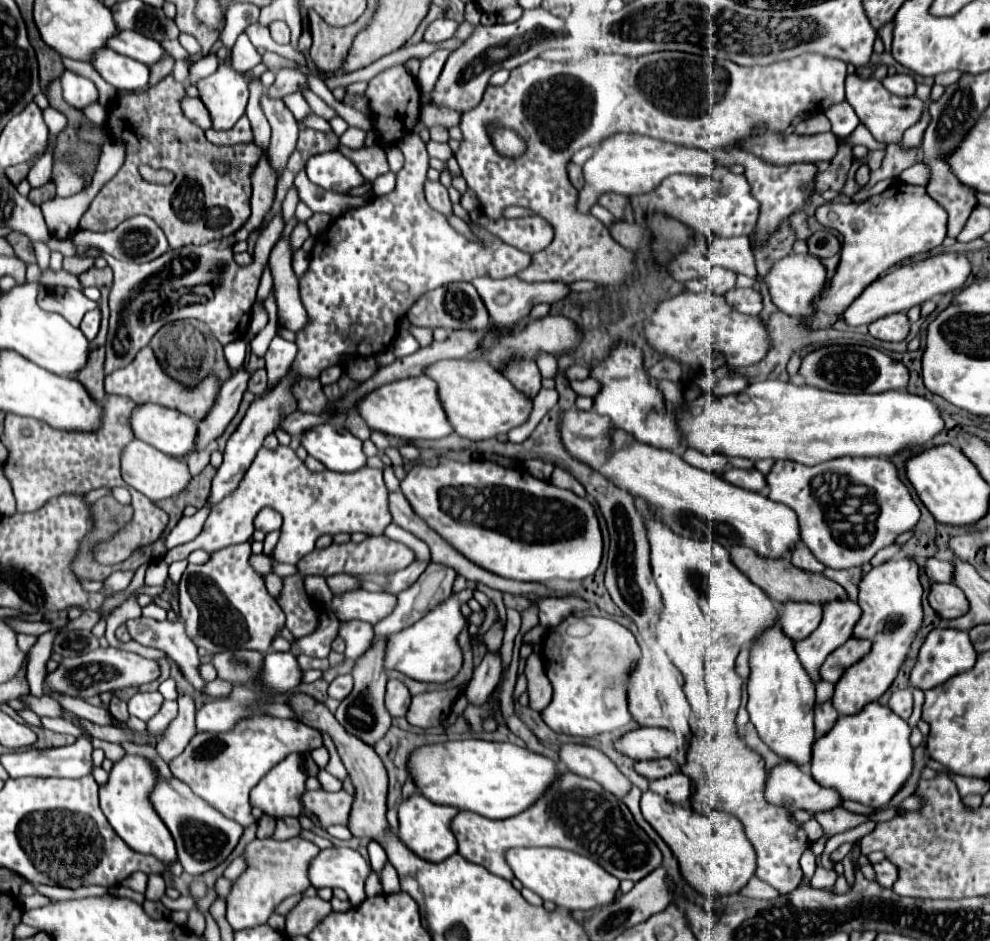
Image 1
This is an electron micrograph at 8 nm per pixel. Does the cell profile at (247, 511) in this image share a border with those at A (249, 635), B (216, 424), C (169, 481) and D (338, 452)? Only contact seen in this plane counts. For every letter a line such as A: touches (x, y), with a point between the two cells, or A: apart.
A: touches (229, 545)
B: apart
C: apart
D: touches (345, 472)

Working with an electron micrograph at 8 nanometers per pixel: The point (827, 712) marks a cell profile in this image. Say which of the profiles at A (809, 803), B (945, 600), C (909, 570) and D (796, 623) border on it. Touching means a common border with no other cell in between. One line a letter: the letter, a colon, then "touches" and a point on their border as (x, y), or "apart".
A: apart
B: apart
C: touches (835, 707)
D: apart

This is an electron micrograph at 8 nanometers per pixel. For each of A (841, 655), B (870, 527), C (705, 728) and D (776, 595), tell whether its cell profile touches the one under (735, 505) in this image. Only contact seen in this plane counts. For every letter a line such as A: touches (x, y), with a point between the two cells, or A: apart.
A: apart
B: touches (790, 509)
C: touches (672, 529)
D: touches (757, 552)

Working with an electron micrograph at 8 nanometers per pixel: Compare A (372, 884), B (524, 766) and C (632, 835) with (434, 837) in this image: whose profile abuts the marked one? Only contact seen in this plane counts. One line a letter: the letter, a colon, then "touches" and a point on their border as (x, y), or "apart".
A: apart
B: touches (436, 802)
C: touches (452, 832)

